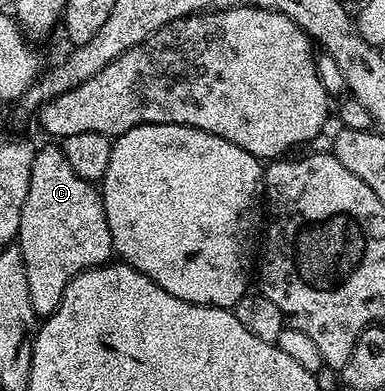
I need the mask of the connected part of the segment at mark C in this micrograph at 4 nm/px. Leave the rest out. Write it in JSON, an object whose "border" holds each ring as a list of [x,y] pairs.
{"border":[[[53,146],[37,147],[35,161],[31,165],[31,185],[27,189],[27,201],[23,201],[23,217],[19,221],[16,237],[27,267],[27,290],[31,292],[31,305],[38,317],[47,317],[55,310],[67,285],[78,273],[100,267],[115,255],[100,190],[75,173],[60,146]]]}

